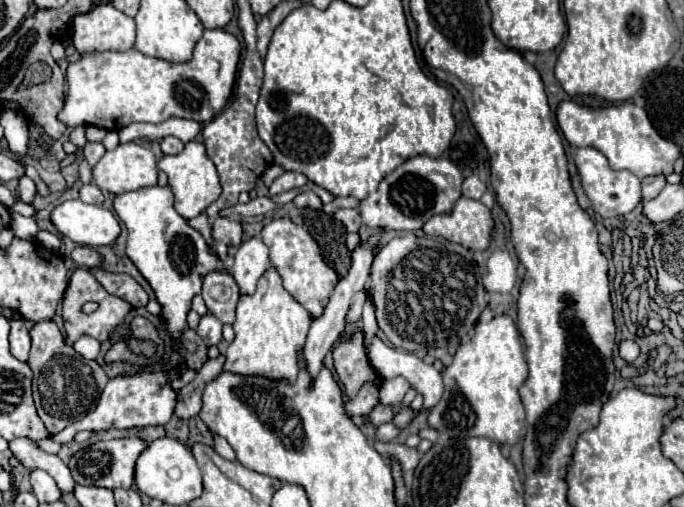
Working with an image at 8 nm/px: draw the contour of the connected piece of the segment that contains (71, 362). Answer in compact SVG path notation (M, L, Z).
M40 321L30 329L32 337L32 351L28 365L34 373L32 379L32 391L34 391L34 403L38 417L50 431L50 435L62 431L70 423L82 419L88 411L96 407L96 401L106 387L106 373L104 369L90 359L84 359L80 353L76 353L70 345L66 345L64 335L56 327L54 321Z

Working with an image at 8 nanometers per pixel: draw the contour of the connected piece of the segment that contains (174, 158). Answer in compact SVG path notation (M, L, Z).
M190 141L184 145L184 151L178 155L164 155L158 161L158 169L168 175L168 183L174 191L174 207L184 219L192 219L200 215L212 201L216 201L222 193L218 171L212 159L206 155L206 147L200 141Z

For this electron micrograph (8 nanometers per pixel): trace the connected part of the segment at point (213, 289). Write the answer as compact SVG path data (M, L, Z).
M208 273L202 285L202 299L208 311L222 323L234 323L236 303L240 299L238 285L232 275Z

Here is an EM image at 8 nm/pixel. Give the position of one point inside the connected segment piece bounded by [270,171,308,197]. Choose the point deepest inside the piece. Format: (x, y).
(289, 180)

